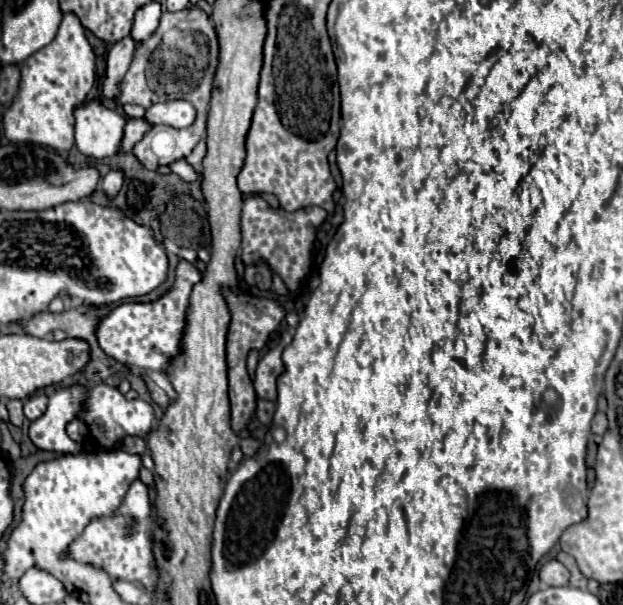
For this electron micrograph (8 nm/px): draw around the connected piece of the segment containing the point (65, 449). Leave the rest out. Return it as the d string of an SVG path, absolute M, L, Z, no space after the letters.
M74 385L70 389L58 389L48 401L48 411L40 419L30 423L28 429L30 441L42 451L78 455L82 447L80 443L72 441L66 435L66 423L76 419L84 397L86 391L82 385Z

